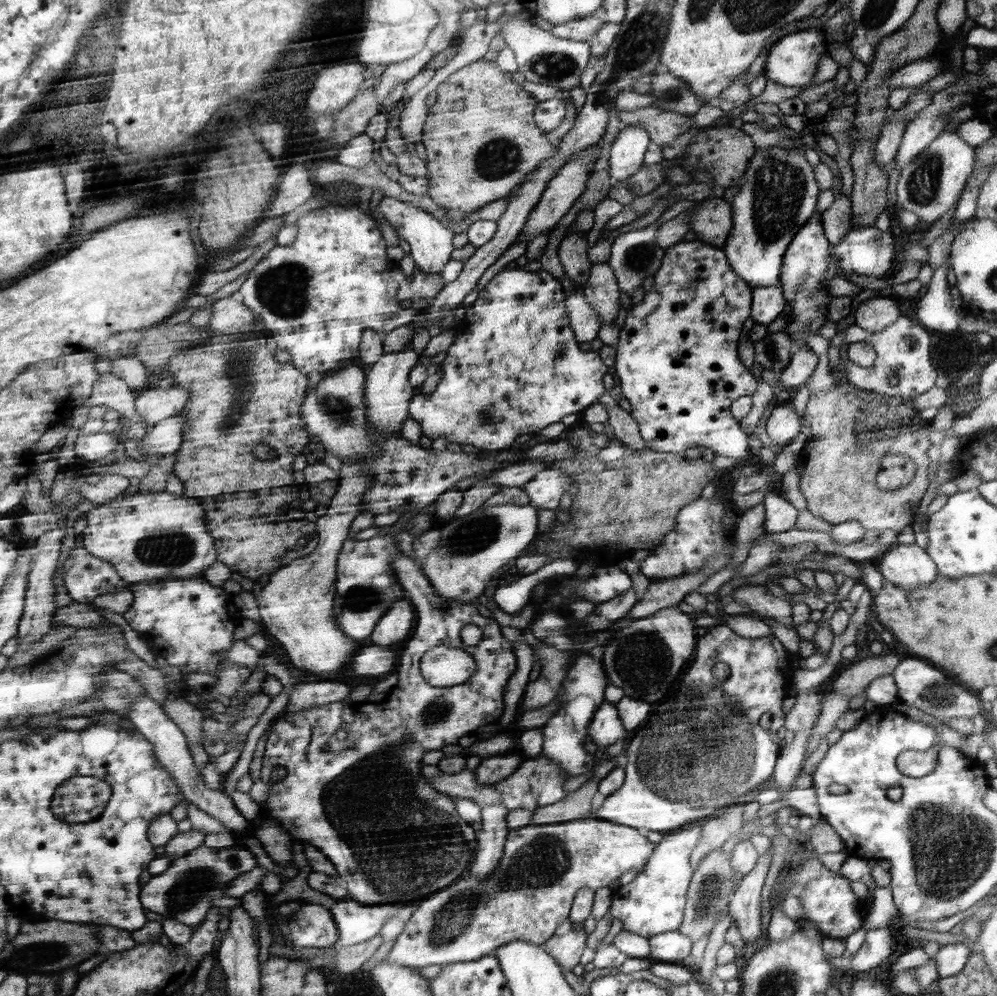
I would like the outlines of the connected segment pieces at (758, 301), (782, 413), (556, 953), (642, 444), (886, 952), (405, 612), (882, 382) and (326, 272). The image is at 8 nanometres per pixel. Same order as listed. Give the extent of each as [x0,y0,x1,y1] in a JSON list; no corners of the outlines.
[[753,286,786,325],[766,403,802,448],[546,927,588,970],[598,391,648,451],[849,927,896,977],[371,598,415,648],[842,316,936,398],[236,204,445,375]]

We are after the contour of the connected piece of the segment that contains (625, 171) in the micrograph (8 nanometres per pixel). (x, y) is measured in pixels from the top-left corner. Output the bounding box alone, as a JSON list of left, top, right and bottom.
[610,124,650,186]

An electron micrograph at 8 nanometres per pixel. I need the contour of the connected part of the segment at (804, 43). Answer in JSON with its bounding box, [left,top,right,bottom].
[765,30,829,88]

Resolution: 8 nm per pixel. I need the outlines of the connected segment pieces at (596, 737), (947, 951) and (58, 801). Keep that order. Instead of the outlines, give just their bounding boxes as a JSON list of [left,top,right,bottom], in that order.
[[590,701,625,750],[926,944,971,978],[50,776,112,822]]

